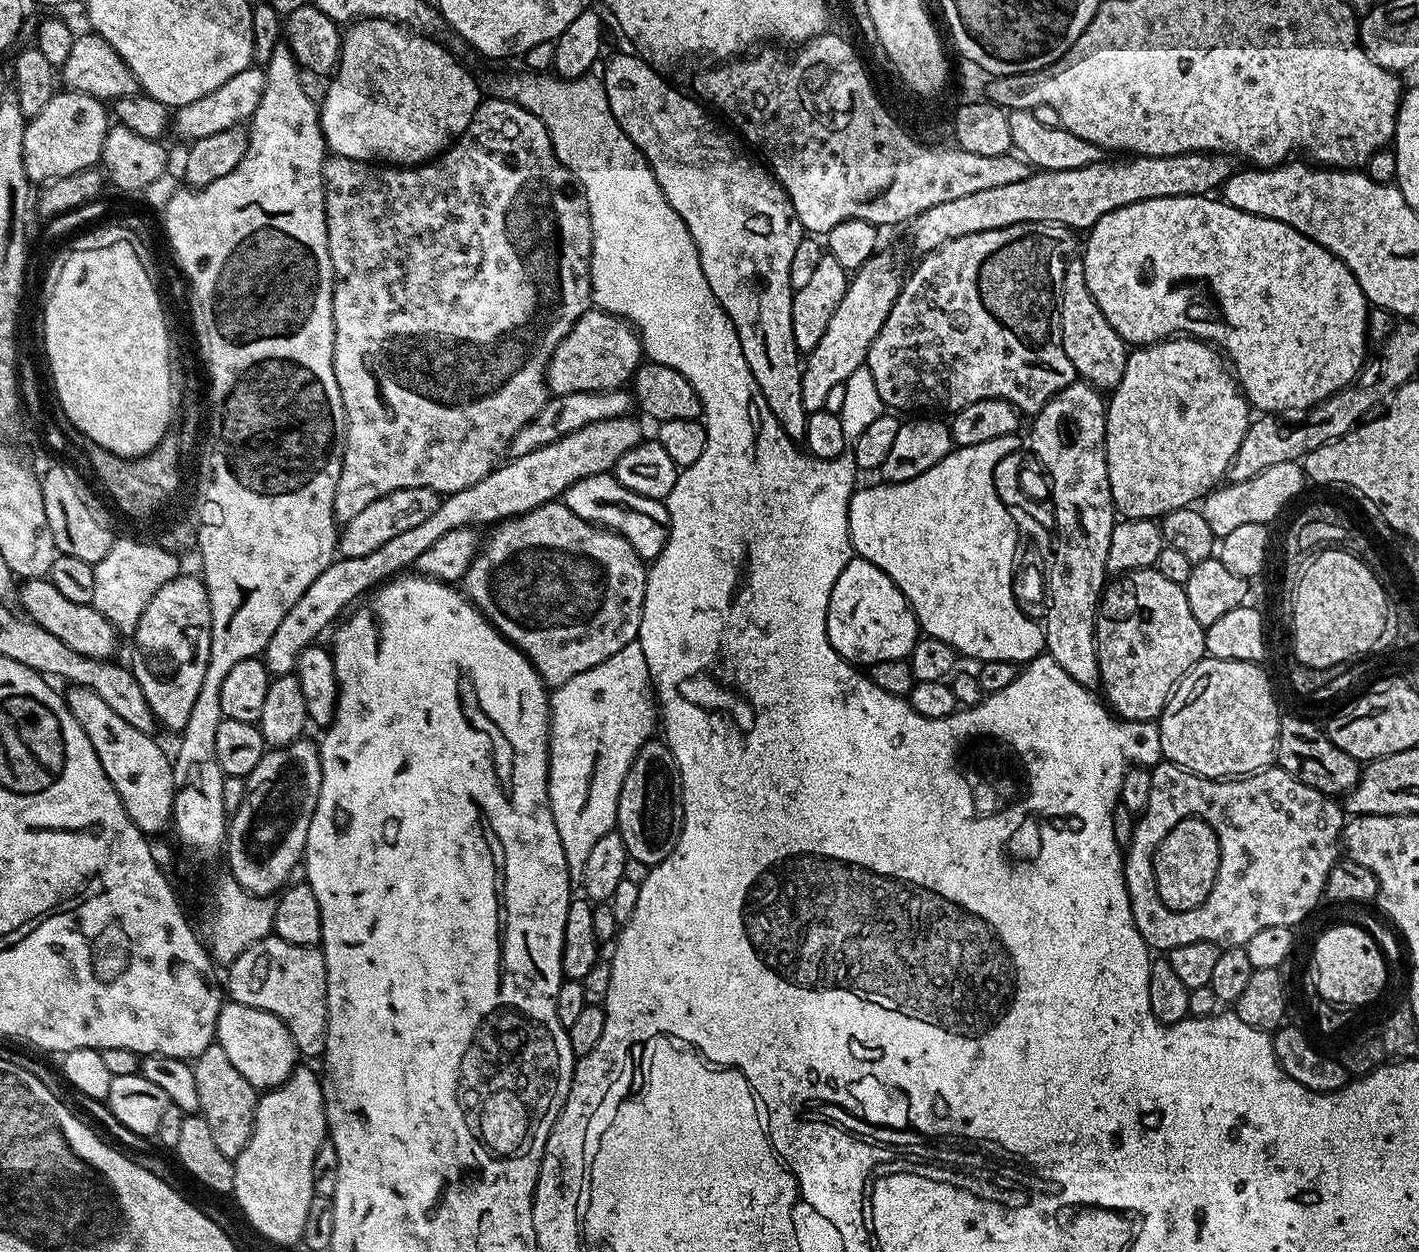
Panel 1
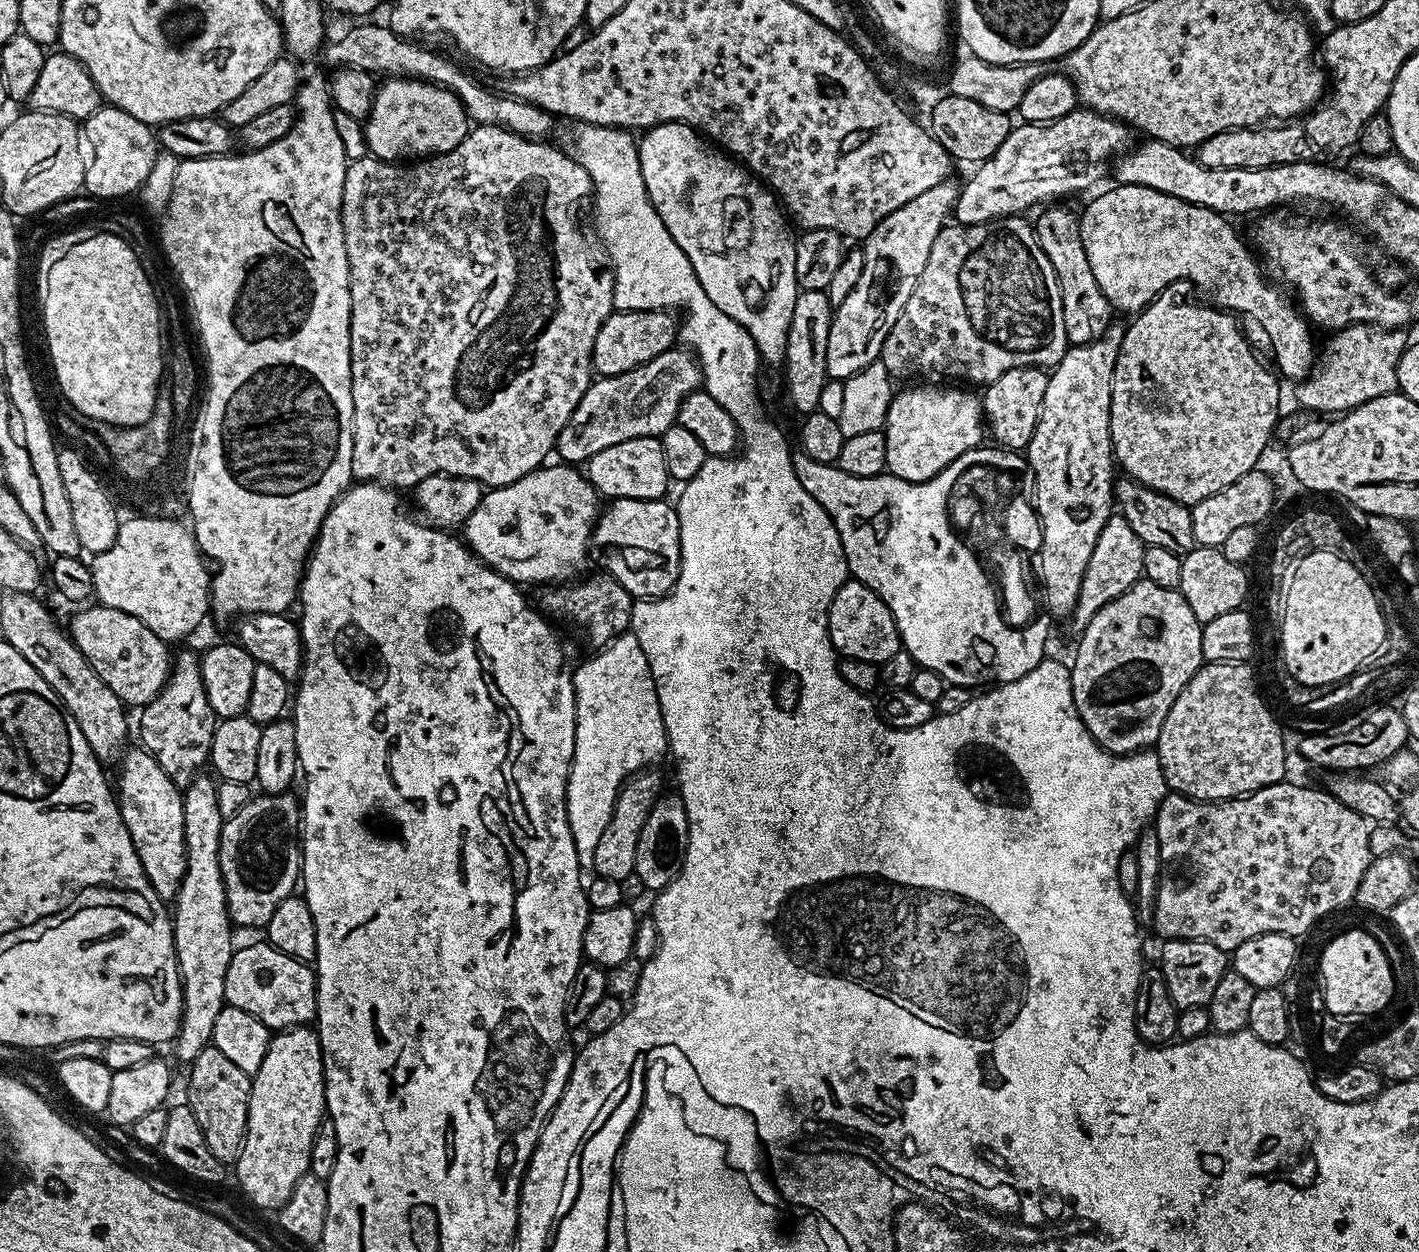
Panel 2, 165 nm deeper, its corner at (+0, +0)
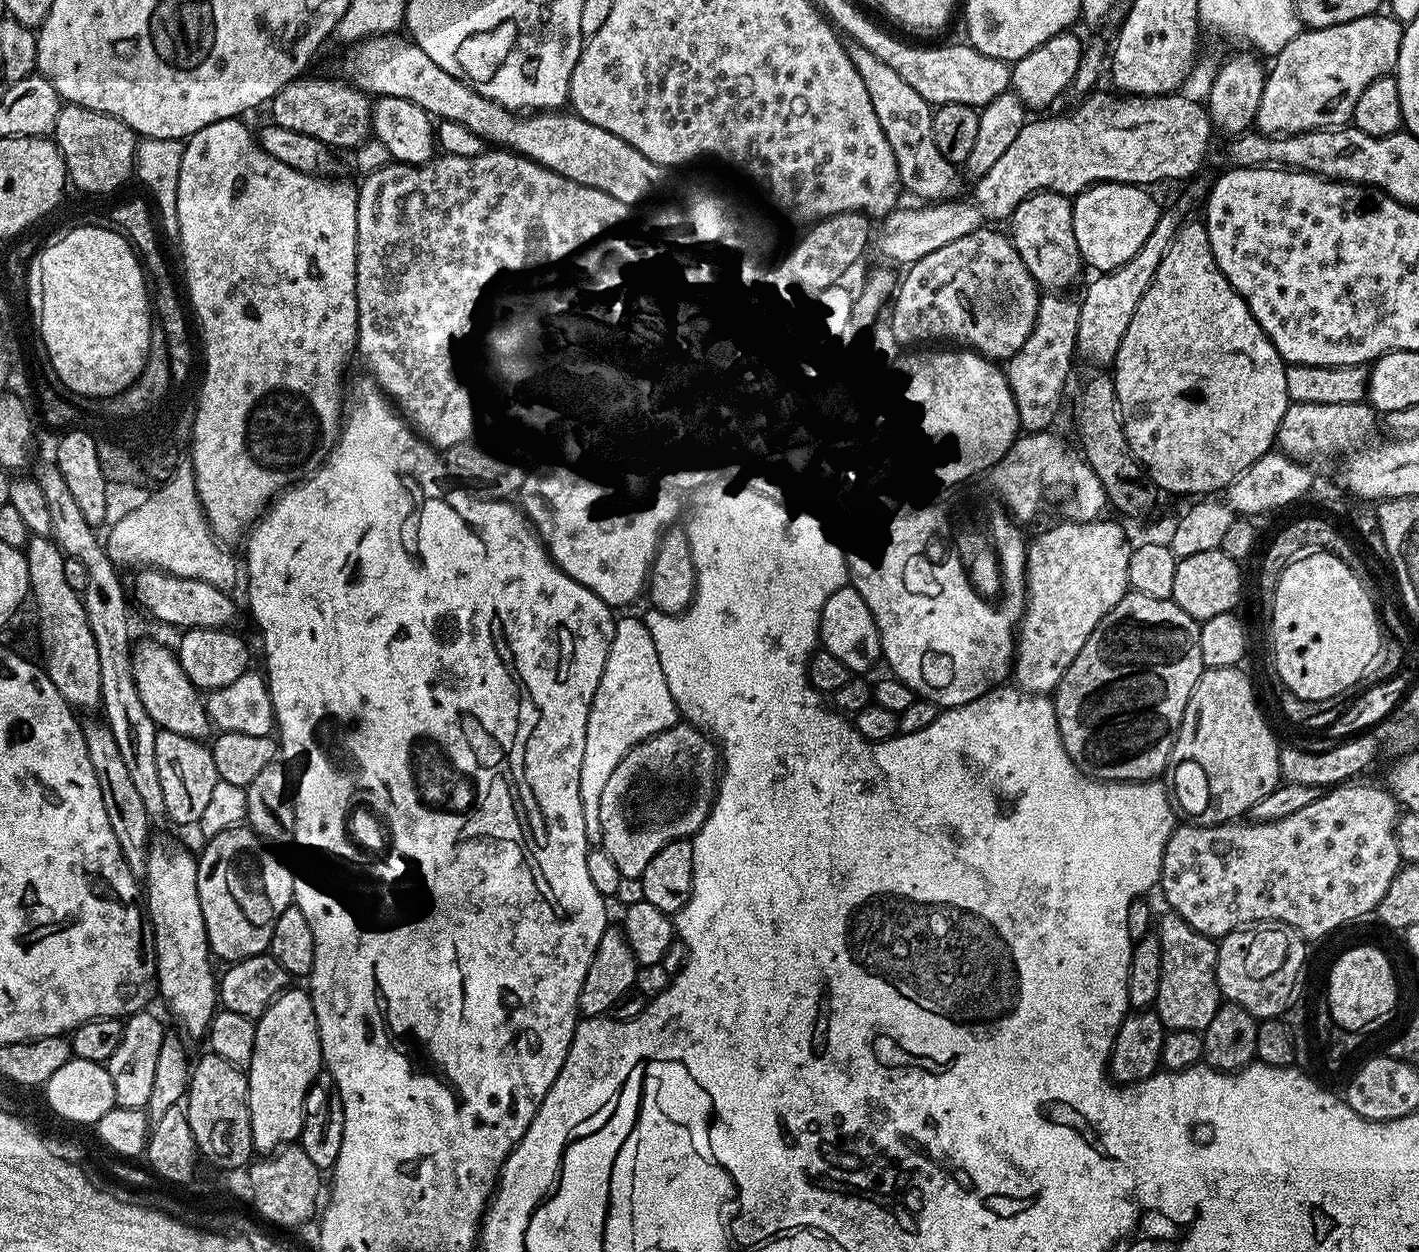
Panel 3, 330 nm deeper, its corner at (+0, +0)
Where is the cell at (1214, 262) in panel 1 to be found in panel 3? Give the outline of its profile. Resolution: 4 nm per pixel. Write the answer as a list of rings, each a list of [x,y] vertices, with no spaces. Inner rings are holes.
[[[1093,184],[1086,191],[1072,200],[1072,217],[1074,218],[1074,238],[1078,238],[1078,250],[1085,265],[1097,273],[1112,272],[1122,267],[1150,238],[1154,226],[1160,221],[1162,208],[1156,205],[1147,187],[1138,184]]]

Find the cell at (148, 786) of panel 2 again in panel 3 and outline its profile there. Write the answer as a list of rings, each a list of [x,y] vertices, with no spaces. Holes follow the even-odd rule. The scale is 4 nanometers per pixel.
[[[153,839],[148,845],[146,874],[142,878],[142,892],[146,897],[146,920],[150,925],[152,941],[156,947],[154,984],[158,989],[158,996],[168,1003],[168,1008],[172,1011],[177,1026],[181,1028],[179,1031],[185,1037],[203,1037],[208,1027],[212,1025],[213,1016],[218,1011],[218,976],[217,973],[212,973],[214,957],[208,946],[206,922],[202,918],[202,906],[198,898],[196,862],[197,857],[191,856],[182,845],[175,844],[172,840]]]

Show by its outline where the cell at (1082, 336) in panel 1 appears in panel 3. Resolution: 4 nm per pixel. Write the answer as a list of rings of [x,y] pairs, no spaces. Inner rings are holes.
[[[1036,192],[1033,196],[1027,196],[1024,201],[1013,210],[1010,217],[1010,225],[1012,224],[1012,232],[1010,231],[1010,239],[1012,244],[1018,250],[1018,254],[1026,266],[1030,270],[1030,274],[1036,279],[1037,285],[1044,290],[1068,290],[1072,283],[1080,276],[1080,271],[1085,271],[1086,265],[1084,259],[1080,256],[1080,251],[1078,250],[1078,238],[1074,238],[1074,218],[1072,217],[1072,200],[1067,196],[1063,196],[1061,192]]]

